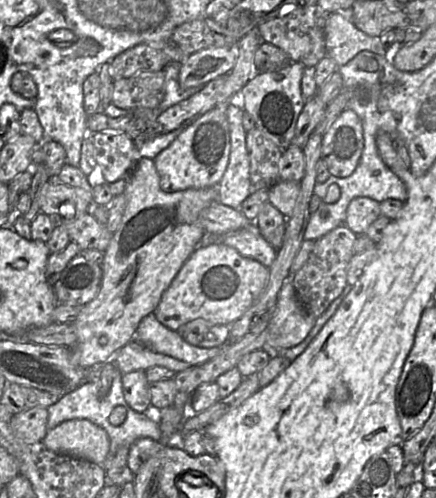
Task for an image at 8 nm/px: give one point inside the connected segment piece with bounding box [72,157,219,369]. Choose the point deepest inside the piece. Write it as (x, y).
(159, 230)

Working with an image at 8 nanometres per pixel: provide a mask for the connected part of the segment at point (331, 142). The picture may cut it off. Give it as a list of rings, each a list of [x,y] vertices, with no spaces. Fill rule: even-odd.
[[[345,109],[322,136],[321,157],[331,175],[346,178],[356,169],[364,149],[360,117]]]

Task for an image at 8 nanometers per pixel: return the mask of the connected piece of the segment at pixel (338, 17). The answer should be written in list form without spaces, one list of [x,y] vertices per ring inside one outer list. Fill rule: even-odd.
[[[342,12],[328,15],[324,35],[326,54],[336,61],[338,67],[345,65],[364,50],[384,56],[388,52],[378,36],[366,34]]]

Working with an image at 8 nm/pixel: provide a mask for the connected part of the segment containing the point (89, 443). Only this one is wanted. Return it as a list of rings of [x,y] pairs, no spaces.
[[[73,419],[49,430],[42,442],[52,452],[103,465],[110,449],[108,434],[85,419]]]

